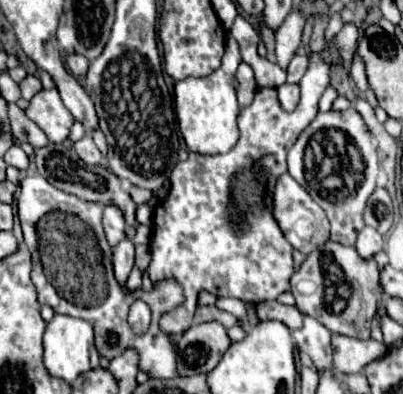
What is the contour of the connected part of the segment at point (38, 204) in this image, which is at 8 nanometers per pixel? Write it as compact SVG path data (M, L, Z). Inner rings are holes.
M41 175L25 177L19 187L19 219L25 243L33 253L31 281L37 289L39 303L53 307L55 313L89 321L95 329L95 349L99 357L111 361L113 357L121 355L121 351L131 347L139 353L139 369L149 377L175 377L177 355L169 335L163 335L163 331L157 335L153 327L149 327L145 335L135 335L127 323L127 311L133 305L133 293L115 281L111 247L101 225L103 205L59 191ZM109 331L119 335L119 343L115 347L107 345Z

